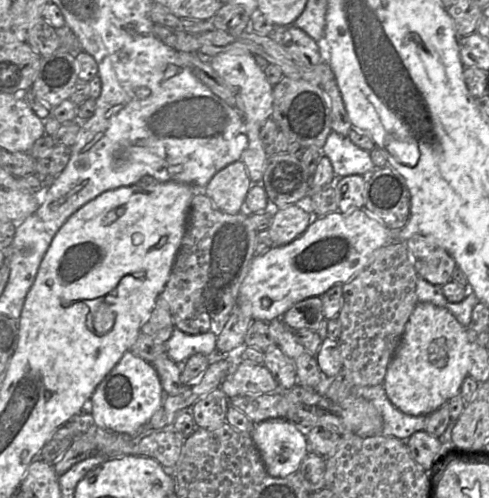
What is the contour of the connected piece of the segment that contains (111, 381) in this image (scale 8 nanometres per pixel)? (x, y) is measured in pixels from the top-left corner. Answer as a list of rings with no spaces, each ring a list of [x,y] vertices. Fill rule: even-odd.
[[[127,351],[94,390],[90,398],[91,415],[96,425],[105,430],[136,435],[160,408],[164,396],[153,365]]]

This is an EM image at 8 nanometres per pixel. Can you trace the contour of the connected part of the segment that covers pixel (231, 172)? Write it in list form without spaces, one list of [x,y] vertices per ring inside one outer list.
[[[239,160],[217,172],[203,190],[197,191],[203,191],[221,212],[237,214],[245,211],[244,201],[252,185],[254,185],[254,183],[250,180],[244,163]]]

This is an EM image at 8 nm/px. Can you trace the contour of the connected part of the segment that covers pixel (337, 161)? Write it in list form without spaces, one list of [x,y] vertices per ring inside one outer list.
[[[334,131],[328,135],[322,147],[322,154],[330,160],[337,176],[363,176],[378,169],[373,164],[369,151],[353,144],[348,136],[342,136]]]

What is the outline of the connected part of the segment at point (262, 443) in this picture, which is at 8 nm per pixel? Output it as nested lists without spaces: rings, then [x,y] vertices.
[[[287,419],[255,424],[251,437],[272,477],[284,478],[298,471],[309,452],[306,435]]]

